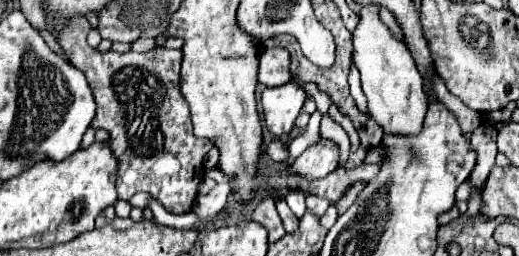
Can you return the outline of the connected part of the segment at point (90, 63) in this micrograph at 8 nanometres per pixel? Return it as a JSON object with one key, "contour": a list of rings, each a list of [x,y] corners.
{"contour":[[[74,17],[70,27],[54,37],[62,45],[68,61],[86,75],[92,87],[98,105],[92,127],[102,127],[110,133],[110,147],[120,161],[116,181],[118,199],[130,201],[134,193],[146,191],[160,201],[166,211],[188,213],[204,177],[204,157],[214,143],[192,133],[188,103],[178,91],[182,51],[154,47],[146,53],[100,53],[88,47],[88,31],[88,21]]]}

